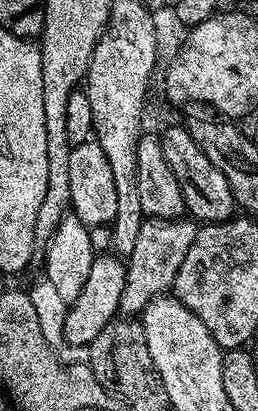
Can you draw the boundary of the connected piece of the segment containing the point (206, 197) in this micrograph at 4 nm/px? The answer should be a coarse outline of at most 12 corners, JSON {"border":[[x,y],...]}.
{"border":[[185,124],[160,136],[198,223],[229,221],[236,206],[220,167]]}

